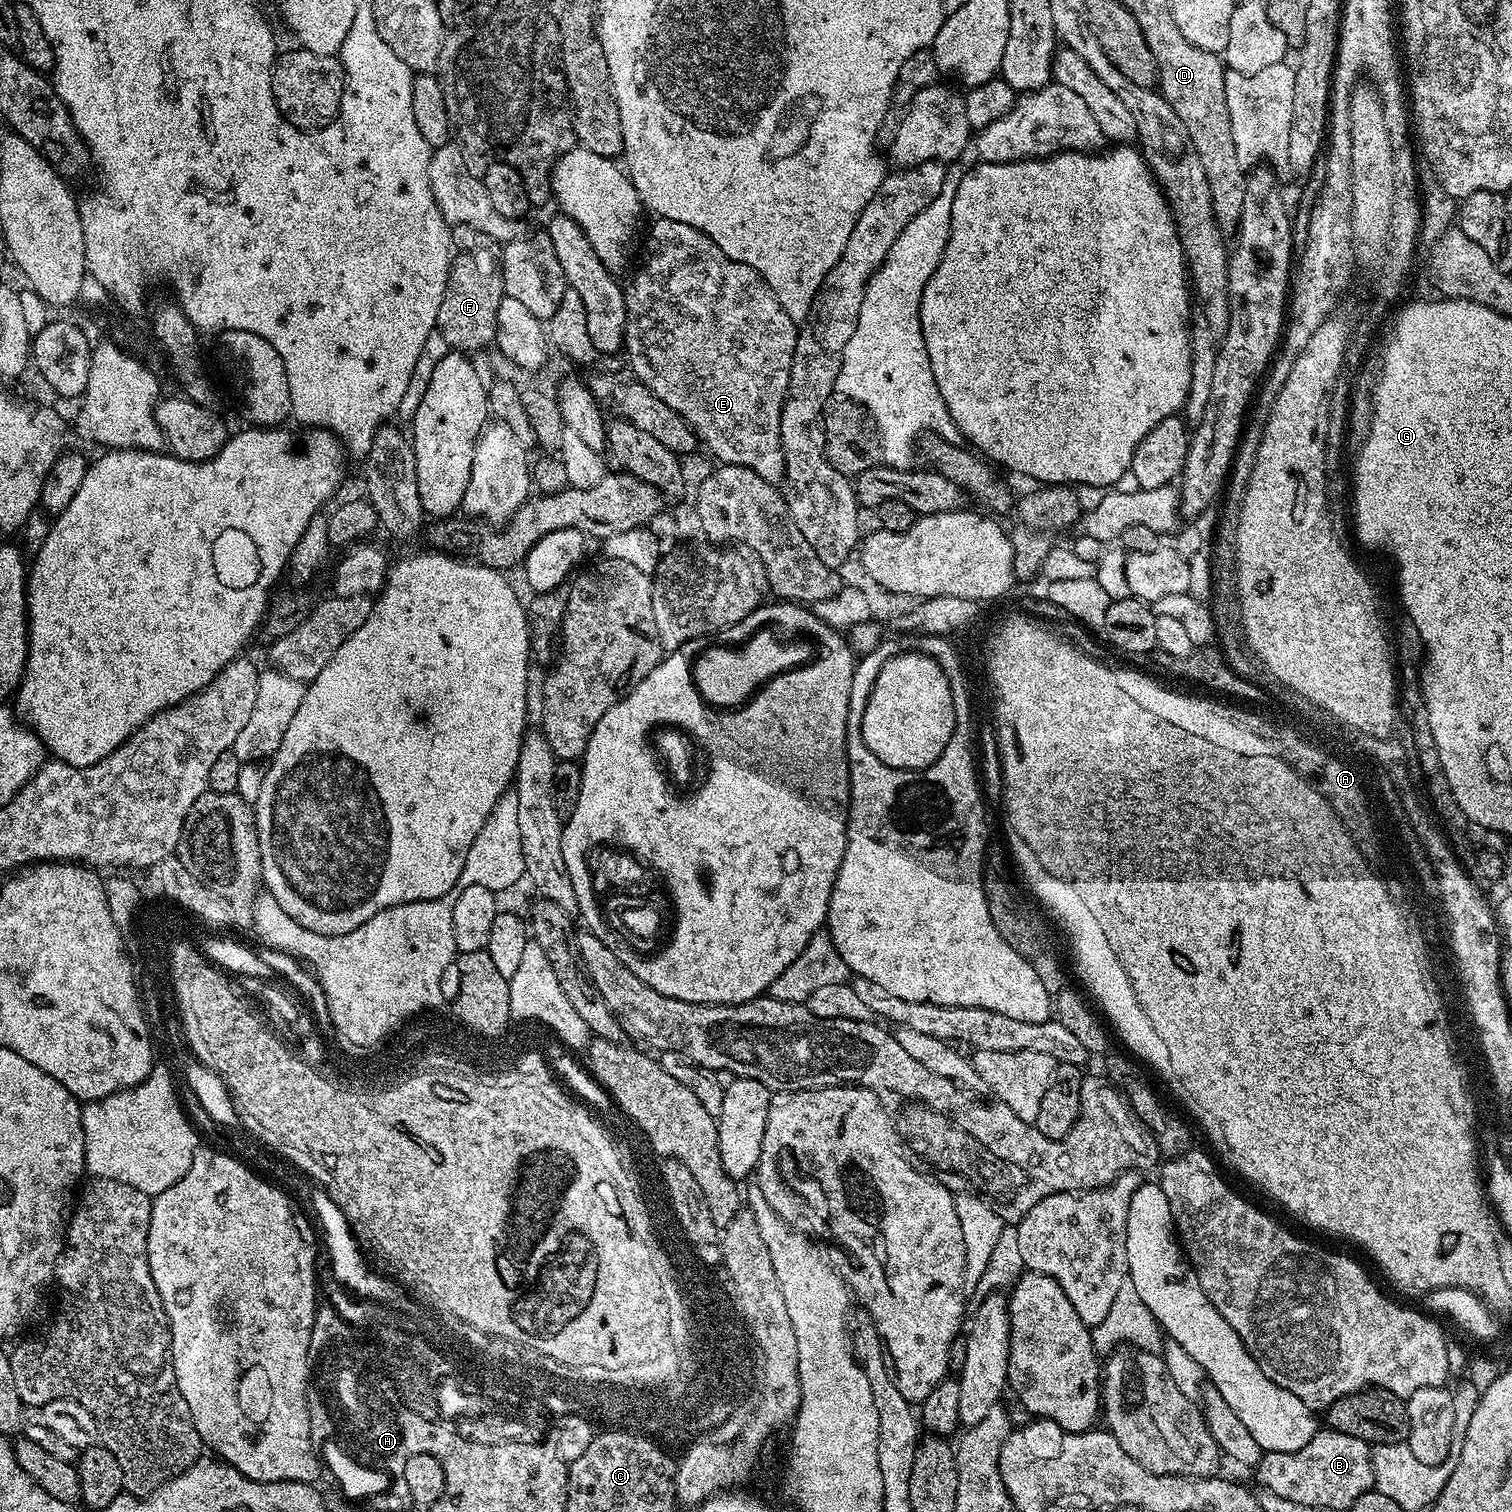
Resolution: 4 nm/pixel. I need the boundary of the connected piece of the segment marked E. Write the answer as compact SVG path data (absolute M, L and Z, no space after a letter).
M653 219L652 229L648 232L648 257L644 265L636 272L636 277L624 288L624 301L626 302L626 326L624 327L623 355L628 355L628 364L639 383L645 384L649 390L670 410L674 410L684 421L691 426L696 434L696 439L704 444L717 456L720 464L737 464L746 470L754 470L758 478L766 478L766 482L779 485L784 479L784 451L782 450L782 406L788 396L790 386L790 366L794 362L794 346L796 345L797 321L782 310L782 302L770 290L770 286L750 266L742 262L734 262L709 238L705 232L700 232L694 226L686 222L674 222L673 220Z

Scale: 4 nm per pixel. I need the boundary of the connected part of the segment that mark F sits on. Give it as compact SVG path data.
M458 224L452 228L452 250L446 294L442 306L438 306L436 331L446 338L449 349L473 354L491 345L496 338L498 306L505 296L500 273L501 249L482 230Z

